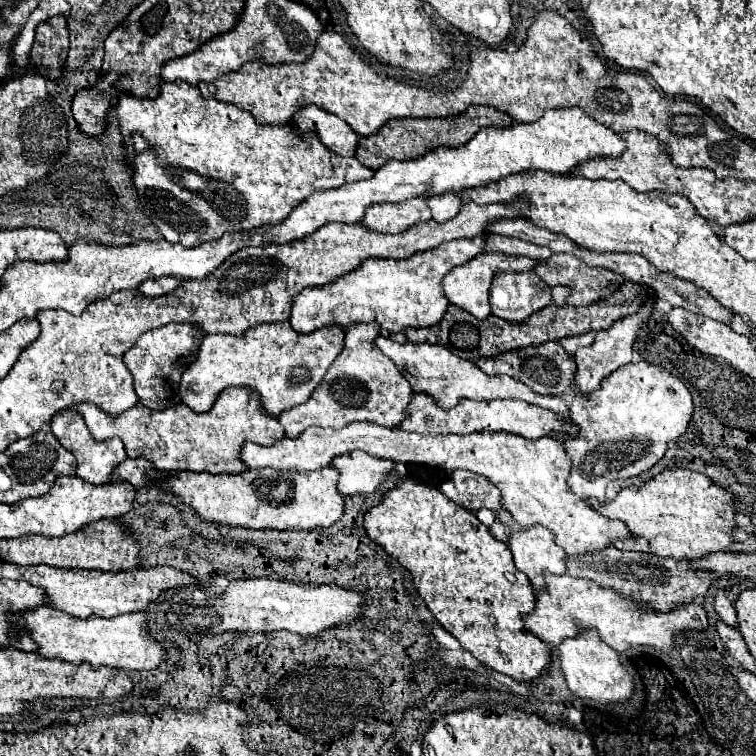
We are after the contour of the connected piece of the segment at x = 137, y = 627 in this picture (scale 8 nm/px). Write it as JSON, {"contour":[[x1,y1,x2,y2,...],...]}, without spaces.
{"contour":[[37,607,21,613,21,621,15,615,11,619,17,625,17,629,11,629,7,637,11,641,17,641,19,625,21,625,21,631,35,641,37,653,41,657,49,657,49,659,59,657,73,665,91,663,93,667,111,667,111,669,123,669,123,671,153,669,163,661,161,645,153,641,145,631,147,619,143,613,117,615,111,619,101,619,101,617,77,619,65,611,57,611,51,607]]}

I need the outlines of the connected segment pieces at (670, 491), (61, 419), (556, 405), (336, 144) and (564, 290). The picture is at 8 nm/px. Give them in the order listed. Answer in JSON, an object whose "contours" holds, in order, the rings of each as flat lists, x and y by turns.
{"contours":[[[665,469,643,485,623,487,613,501,591,499,595,511,605,517,621,519,631,537,617,539,613,547,653,553,659,557,705,557,715,551,731,551,733,539,729,533,735,529,735,511,731,509,731,493,717,487,709,477,687,469]],[[67,407,67,409,61,409,59,413,55,413,55,417,51,419,51,431,53,435,57,437,57,441,75,455,77,459,77,475,93,485,103,485,111,479,111,471,127,457,125,449,123,449,123,443,119,439,113,439,113,445,109,445,109,441,95,441,93,435,89,433,89,429,85,427,85,421,81,417,81,413,73,407]],[[377,337,375,345,389,357,393,359,393,363,397,365,397,369,403,373,403,377,409,381,413,391,423,391,429,393,437,399,437,405,441,405,443,409,451,409,459,399,469,397,469,399,521,399,525,403,531,405,539,405,543,409,553,411,555,415,561,417,563,425,569,427,571,425,571,417,569,417,569,405,561,399,561,397,543,397,533,393,525,383,515,381,513,377,505,377,505,375,487,375,483,373,475,363,469,363,461,357,457,357,455,353,451,353,449,349,441,347,441,345,431,345,431,343,397,343,385,337]],[[303,105,293,117,293,125,301,131,317,133,321,143,341,157,355,155,359,135,345,121,317,105]],[[557,285,557,287,551,287,551,295,553,295,553,303,555,305,565,305,567,297,569,297,571,289,567,285]]]}

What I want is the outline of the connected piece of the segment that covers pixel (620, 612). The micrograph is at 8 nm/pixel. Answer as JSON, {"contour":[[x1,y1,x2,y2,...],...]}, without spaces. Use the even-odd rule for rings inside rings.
{"contour":[[545,573,545,583,547,583,545,589,535,589,537,595,535,609,523,617,523,625,525,629,529,629,529,633,551,645,559,645,565,637,577,633,577,623,579,623,583,627,597,629,599,637,615,651,625,651,631,645,645,643,667,653,673,647,671,637,677,629,707,627,707,613,699,603,689,603,683,605,681,609,657,615,651,609,643,609,631,603,629,599,617,595,613,589,603,589,595,585,595,581]]}

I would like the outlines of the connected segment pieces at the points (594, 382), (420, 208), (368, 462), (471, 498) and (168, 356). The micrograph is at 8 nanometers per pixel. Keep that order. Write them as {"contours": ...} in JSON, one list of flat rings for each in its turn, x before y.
{"contours":[[[647,299,641,309,625,319,619,319,615,321,607,331,597,331,595,335,595,343,585,351,577,351,575,353,575,361,577,361,577,373,575,373,575,383,577,387,581,389,581,393,589,393,593,389,597,389,597,385,601,383,601,379,605,379,607,375,611,375,615,369,631,363,631,357,633,357,633,343,637,339,637,333,639,329,647,323,647,319,651,317,653,313,653,305,655,305,655,299]],[[409,199,405,203,377,203,367,209,363,221,381,233,403,233,407,227,429,221,431,209,425,199]],[[351,451,337,455,331,461,331,467,339,471,337,491,347,497,357,493,373,493,383,481,383,475,389,473,395,465,393,461,373,457,365,451]],[[453,471,453,483,459,495,459,501,465,509,477,511,481,507,487,507,491,511,499,511,501,507,501,493,499,489,483,475,471,473,471,471]],[[169,323,165,327,151,329,137,339,137,343,125,353,125,365,133,373,139,403,147,405,149,409,167,409,169,405,177,405,181,401,177,385,185,371,185,365,197,357,199,339,201,333,197,333,193,325,185,323]]]}

